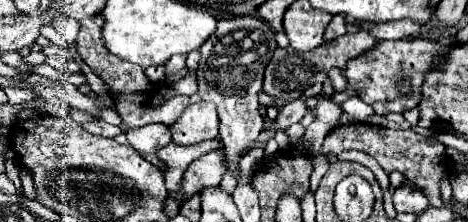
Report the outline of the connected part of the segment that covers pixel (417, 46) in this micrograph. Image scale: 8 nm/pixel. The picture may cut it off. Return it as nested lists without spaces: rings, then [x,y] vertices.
[[[414,38],[414,40],[384,40],[378,42],[376,48],[370,48],[370,52],[360,54],[358,58],[352,58],[346,66],[346,78],[352,88],[356,88],[356,94],[362,102],[374,108],[376,114],[388,114],[388,112],[408,112],[416,108],[422,100],[422,84],[426,72],[434,70],[448,54],[446,46],[440,46],[426,38]]]

